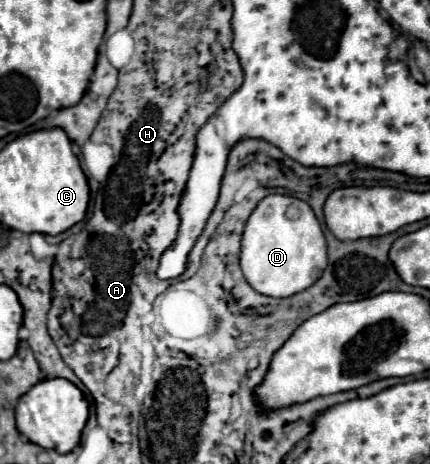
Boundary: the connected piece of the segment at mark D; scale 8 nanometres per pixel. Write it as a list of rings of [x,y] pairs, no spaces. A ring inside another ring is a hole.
[[[268,194],[250,214],[242,234],[240,266],[250,286],[272,298],[286,298],[306,290],[328,264],[326,238],[312,208],[294,196]]]

